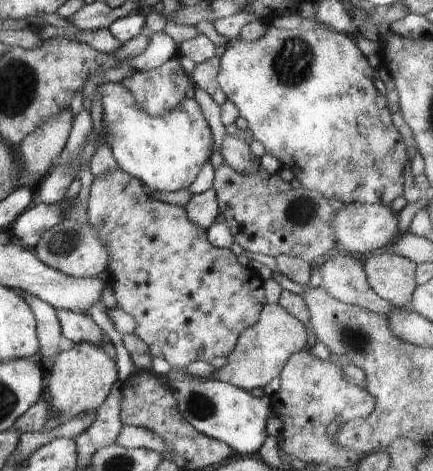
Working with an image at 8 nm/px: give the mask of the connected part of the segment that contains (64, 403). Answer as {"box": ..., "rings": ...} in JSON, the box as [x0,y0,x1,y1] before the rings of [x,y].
{"box":[47,343,118,419],"rings":[[[88,343],[77,344],[68,351],[60,351],[56,355],[56,359],[47,366],[51,374],[48,386],[50,396],[47,397],[47,401],[50,405],[51,414],[55,413],[62,419],[76,418],[77,416],[97,411],[107,399],[113,384],[118,379],[116,363],[109,358],[101,347]]]}

